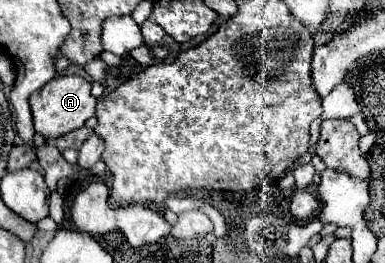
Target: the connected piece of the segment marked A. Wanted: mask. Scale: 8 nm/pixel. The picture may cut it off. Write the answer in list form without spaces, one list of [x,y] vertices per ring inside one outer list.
[[[57,75],[53,81],[37,89],[37,93],[31,93],[29,103],[35,131],[39,131],[43,137],[59,137],[83,127],[83,123],[95,115],[97,107],[97,99],[91,95],[91,81],[81,75]]]

